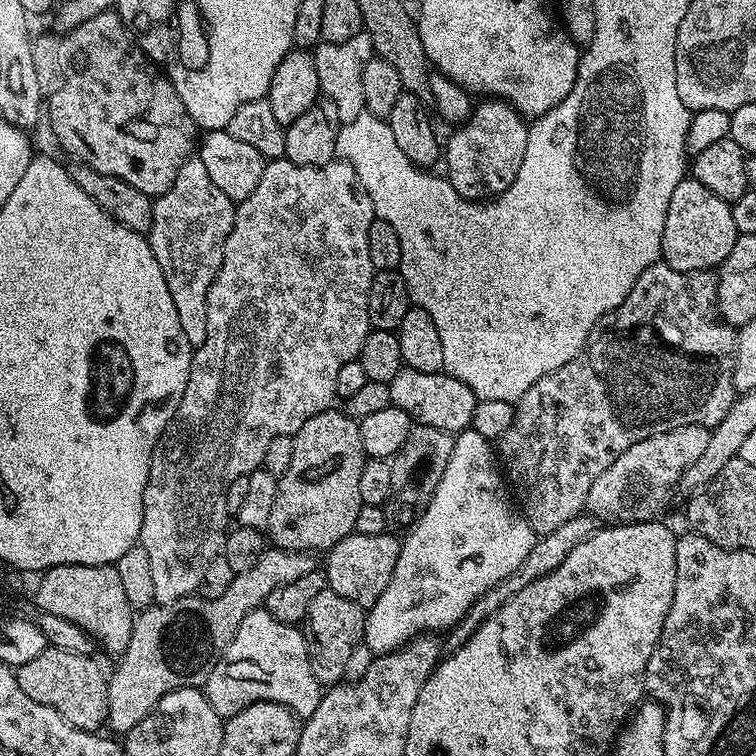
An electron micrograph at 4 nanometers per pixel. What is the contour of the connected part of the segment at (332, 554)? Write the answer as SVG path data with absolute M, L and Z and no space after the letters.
M391 531L382 534L358 534L342 538L333 548L327 549L328 568L326 567L326 584L334 590L334 594L342 594L342 598L350 598L359 608L370 609L378 598L382 598L382 590L390 586L390 578L394 574L394 566L398 562L400 545L399 535Z

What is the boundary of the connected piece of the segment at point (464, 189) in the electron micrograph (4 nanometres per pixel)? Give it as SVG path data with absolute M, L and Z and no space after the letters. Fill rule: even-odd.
M481 99L473 107L472 115L463 124L451 129L452 137L443 145L443 171L450 186L454 186L464 200L487 202L502 195L512 185L514 178L518 178L518 170L526 154L528 129L525 117L506 101Z

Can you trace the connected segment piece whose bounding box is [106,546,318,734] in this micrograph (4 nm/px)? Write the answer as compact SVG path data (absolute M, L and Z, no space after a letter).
M275 546L265 547L263 554L250 570L237 572L234 582L219 595L218 598L207 600L202 595L193 594L186 598L178 598L169 604L155 603L150 608L145 608L133 619L130 642L126 650L119 653L116 669L110 672L108 682L108 718L107 727L113 728L119 734L127 734L146 714L150 714L156 708L156 703L166 694L183 688L203 689L204 683L210 678L214 666L219 662L221 654L226 646L234 638L238 626L242 626L242 618L250 614L256 608L262 608L266 598L270 598L273 590L278 590L286 582L294 582L303 578L305 574L317 571L317 557L310 552L291 552L285 548Z

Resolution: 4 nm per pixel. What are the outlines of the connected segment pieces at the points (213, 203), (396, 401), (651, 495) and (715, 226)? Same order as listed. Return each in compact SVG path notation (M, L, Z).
M193 154L178 170L170 190L155 197L152 202L154 222L146 233L148 245L162 266L166 286L170 286L170 298L174 298L174 310L178 310L178 322L182 322L182 334L193 349L206 342L206 294L222 266L224 243L234 226L236 204L210 182L210 173Z
M402 367L388 384L391 407L406 410L406 414L416 424L434 426L443 432L463 432L472 423L474 406L477 398L474 390L466 386L466 382L458 382L458 378L449 376L447 372L426 374L422 370Z
M693 424L678 426L674 430L642 438L642 442L634 442L630 450L622 450L622 454L618 454L618 458L614 458L614 462L610 462L610 466L606 466L598 478L594 478L587 511L597 518L605 516L608 522L657 519L661 515L659 512L668 504L672 488L674 492L686 469L702 458L709 442L709 429Z
M685 178L674 186L674 195L666 210L666 226L662 230L660 254L663 263L679 272L706 272L719 269L724 260L734 250L738 233L734 226L731 203L711 190L706 190L702 182Z

